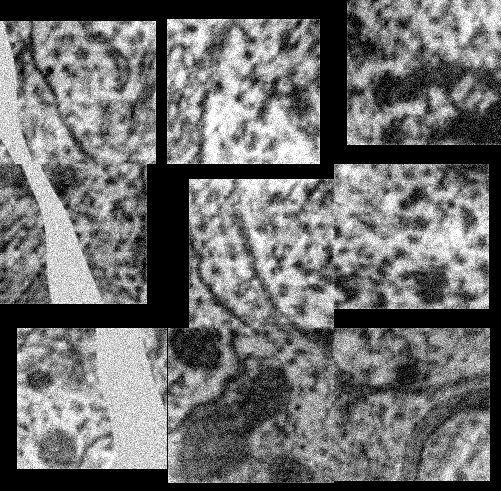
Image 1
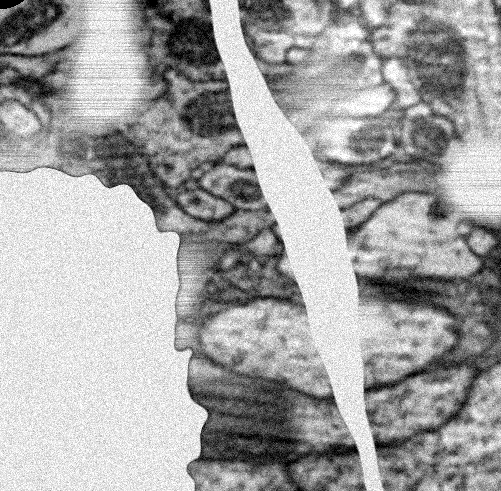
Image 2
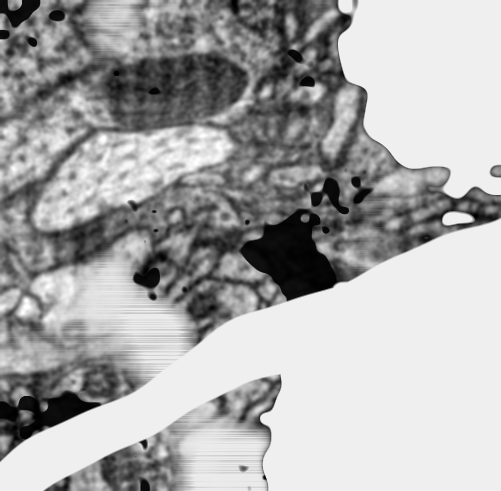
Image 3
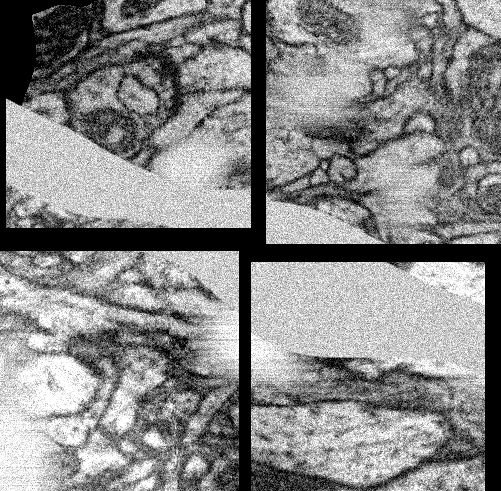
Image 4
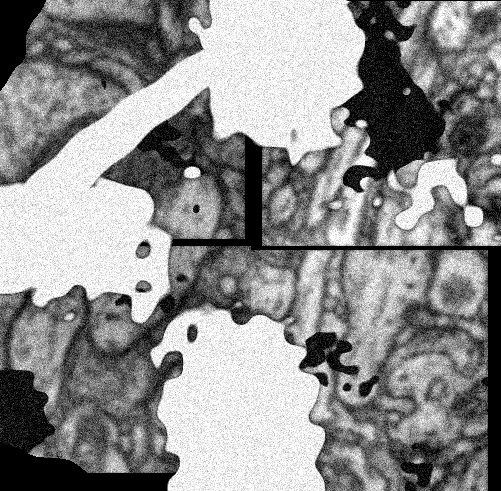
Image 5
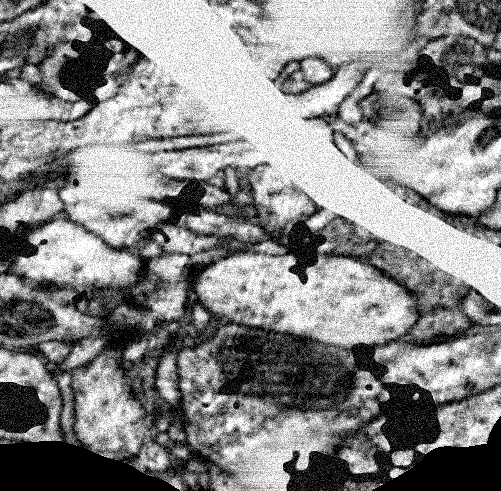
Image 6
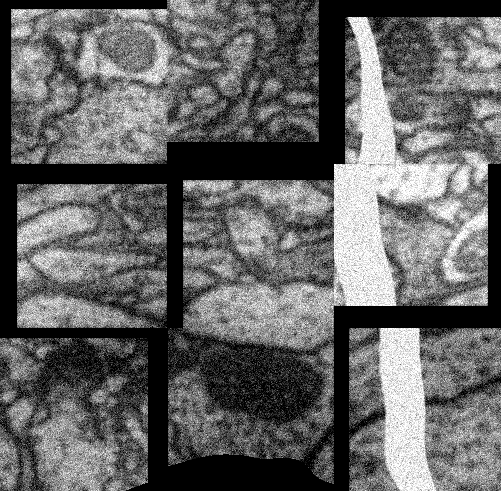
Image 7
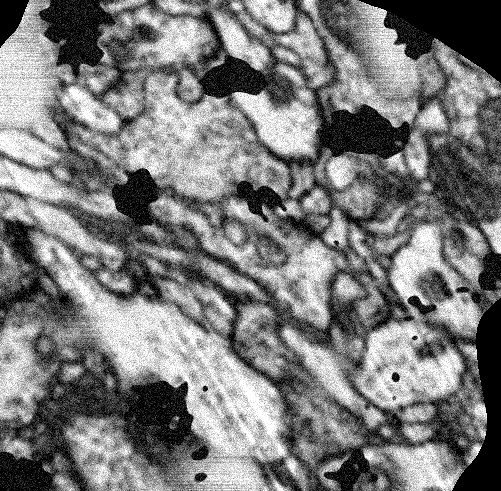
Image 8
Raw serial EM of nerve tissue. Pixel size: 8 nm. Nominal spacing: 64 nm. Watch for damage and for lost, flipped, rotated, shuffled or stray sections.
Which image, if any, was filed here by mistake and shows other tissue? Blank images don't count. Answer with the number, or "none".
1

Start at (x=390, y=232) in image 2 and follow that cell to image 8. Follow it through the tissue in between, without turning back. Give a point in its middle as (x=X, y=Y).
(x=406, y=363)

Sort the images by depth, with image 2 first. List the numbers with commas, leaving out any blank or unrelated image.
2, 3, 4, 5, 6, 7, 8

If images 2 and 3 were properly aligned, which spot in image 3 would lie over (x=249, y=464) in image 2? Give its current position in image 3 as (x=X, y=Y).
(x=153, y=58)

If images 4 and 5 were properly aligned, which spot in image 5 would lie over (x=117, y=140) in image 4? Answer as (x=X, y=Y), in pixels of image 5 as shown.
(x=462, y=135)

